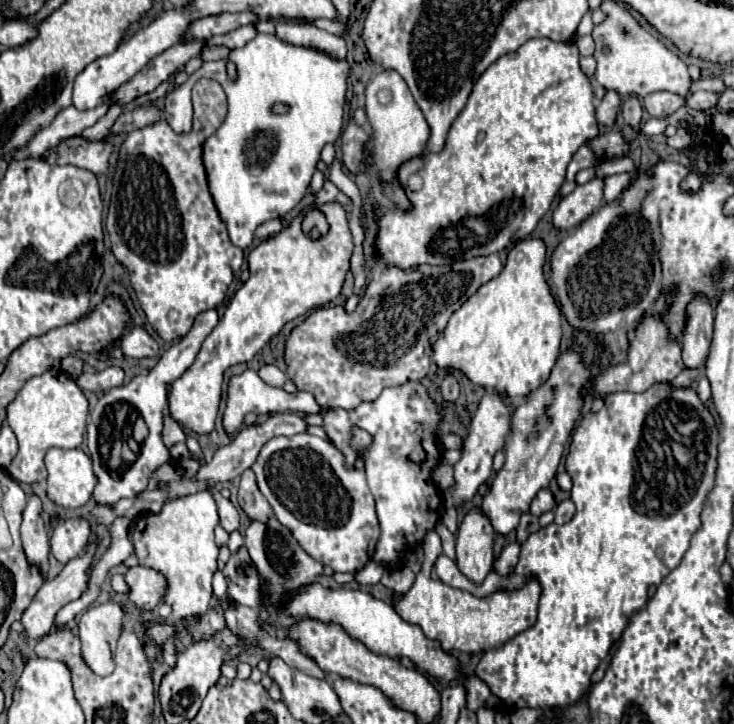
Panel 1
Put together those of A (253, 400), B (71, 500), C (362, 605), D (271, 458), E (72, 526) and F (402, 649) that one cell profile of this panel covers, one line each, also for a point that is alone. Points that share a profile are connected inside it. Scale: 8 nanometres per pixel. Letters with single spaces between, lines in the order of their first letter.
A
B
C F
D
E

